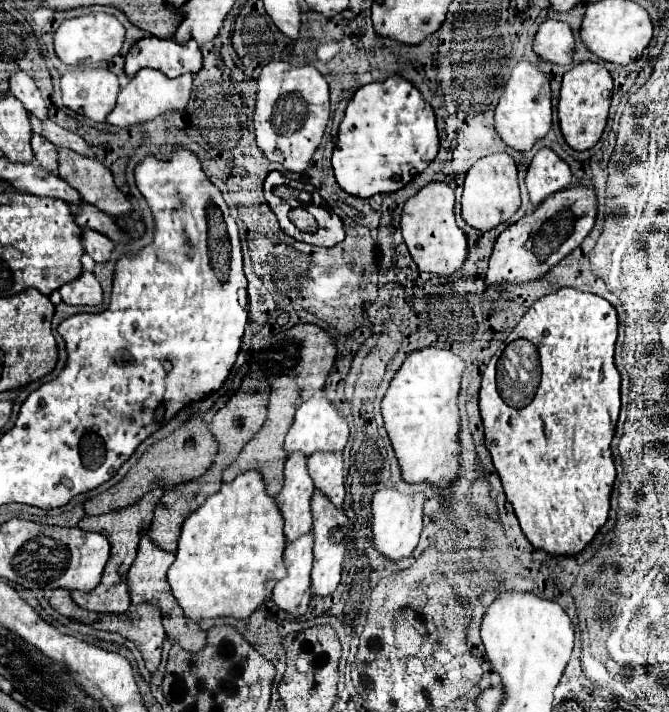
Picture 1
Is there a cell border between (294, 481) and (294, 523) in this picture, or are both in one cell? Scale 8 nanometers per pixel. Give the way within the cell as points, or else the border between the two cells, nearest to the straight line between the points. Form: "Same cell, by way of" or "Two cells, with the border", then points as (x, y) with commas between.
Same cell, by way of (296, 502)

